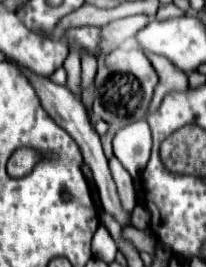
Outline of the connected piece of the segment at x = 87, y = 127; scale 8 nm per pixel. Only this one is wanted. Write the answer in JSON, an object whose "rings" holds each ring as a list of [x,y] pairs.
{"rings":[[[24,69],[24,75],[30,79],[30,83],[34,85],[40,101],[42,101],[42,107],[46,109],[46,113],[62,127],[68,131],[68,135],[72,139],[76,139],[78,147],[80,147],[80,153],[84,157],[84,163],[90,167],[92,175],[94,175],[94,183],[96,183],[96,189],[98,189],[98,195],[100,195],[100,203],[102,203],[102,209],[108,211],[110,215],[114,215],[122,225],[130,225],[130,215],[124,213],[124,209],[120,207],[120,201],[118,201],[118,195],[116,195],[116,185],[112,181],[112,175],[110,175],[110,169],[108,169],[108,161],[104,157],[104,151],[102,151],[102,145],[100,145],[100,137],[98,133],[94,131],[92,123],[90,123],[90,115],[88,115],[88,109],[86,105],[82,103],[80,95],[72,93],[68,87],[60,87],[56,83],[52,83],[50,79],[44,79],[44,77],[36,77],[32,75],[30,71]]]}

